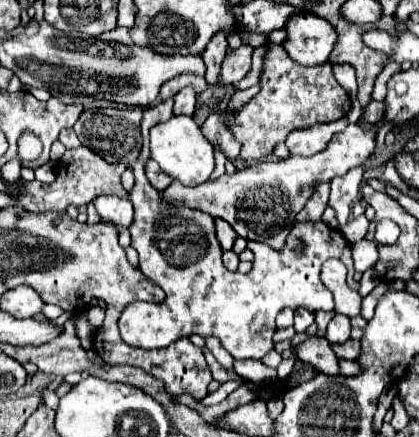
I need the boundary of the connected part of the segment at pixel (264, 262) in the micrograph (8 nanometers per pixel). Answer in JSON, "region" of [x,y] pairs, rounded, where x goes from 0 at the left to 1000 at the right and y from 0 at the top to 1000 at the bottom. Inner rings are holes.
{"region":[[[391,231],[372,245],[344,249],[344,336],[334,359],[310,378],[325,419],[305,437],[305,455],[320,469],[320,510],[310,515],[315,565],[329,574],[334,620],[396,666],[396,684],[387,693],[310,693],[282,730],[286,771],[310,794],[391,799],[420,776],[458,762],[482,771],[511,762],[558,822],[625,822],[654,794],[654,735],[678,703],[726,703],[745,716],[797,707],[792,670],[764,643],[764,611],[778,593],[811,593],[831,611],[831,657],[859,657],[845,643],[835,556],[807,524],[783,519],[773,506],[730,506],[702,515],[678,574],[654,574],[632,556],[592,549],[589,568],[611,584],[601,620],[587,629],[549,625],[530,602],[511,497],[473,478],[415,474],[387,460],[387,442],[353,419],[344,396],[358,364],[358,295],[411,268],[411,240],[415,231]],[[711,565],[721,565],[716,584]]]}

